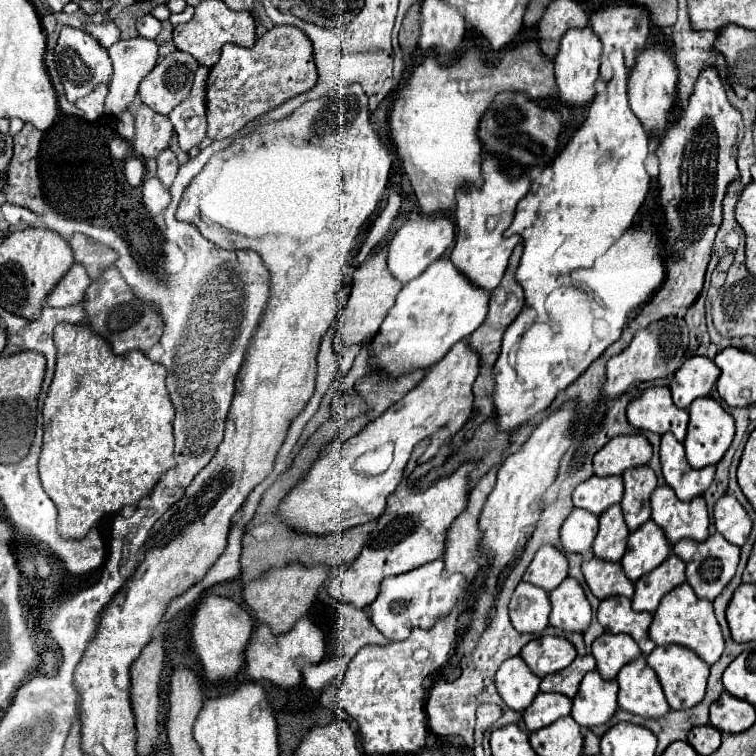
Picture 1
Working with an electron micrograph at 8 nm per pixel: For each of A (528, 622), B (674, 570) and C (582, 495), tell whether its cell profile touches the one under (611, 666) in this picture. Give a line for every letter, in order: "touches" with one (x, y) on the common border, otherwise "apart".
A: apart
B: apart
C: apart

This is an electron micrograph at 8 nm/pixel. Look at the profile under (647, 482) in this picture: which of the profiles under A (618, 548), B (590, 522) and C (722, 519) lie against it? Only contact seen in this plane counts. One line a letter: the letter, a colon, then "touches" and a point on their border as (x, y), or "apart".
A: touches (624, 517)
B: apart
C: apart

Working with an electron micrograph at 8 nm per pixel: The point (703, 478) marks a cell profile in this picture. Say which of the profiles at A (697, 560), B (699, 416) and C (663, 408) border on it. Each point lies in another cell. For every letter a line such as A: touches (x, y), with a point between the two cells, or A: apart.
A: apart
B: touches (690, 463)
C: touches (672, 434)

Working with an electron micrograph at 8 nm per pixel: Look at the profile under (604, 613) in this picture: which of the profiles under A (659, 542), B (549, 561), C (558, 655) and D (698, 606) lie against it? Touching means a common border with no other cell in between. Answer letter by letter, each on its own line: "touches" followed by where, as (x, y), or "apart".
A: apart
B: apart
C: apart
D: touches (648, 631)

